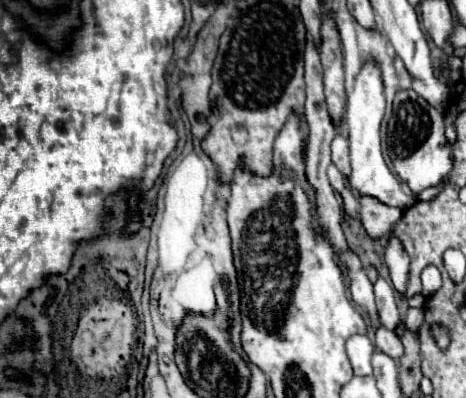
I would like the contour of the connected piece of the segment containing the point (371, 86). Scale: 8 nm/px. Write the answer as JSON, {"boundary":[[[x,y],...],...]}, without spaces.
{"boundary":[[[366,60],[356,74],[352,88],[348,90],[348,106],[346,106],[346,130],[350,142],[350,164],[352,174],[348,176],[348,184],[354,188],[356,196],[376,196],[380,202],[398,208],[410,208],[414,204],[412,196],[406,196],[400,188],[400,180],[390,172],[382,156],[382,140],[380,140],[380,122],[386,112],[386,96],[384,96],[384,80],[382,70],[376,60]]]}

